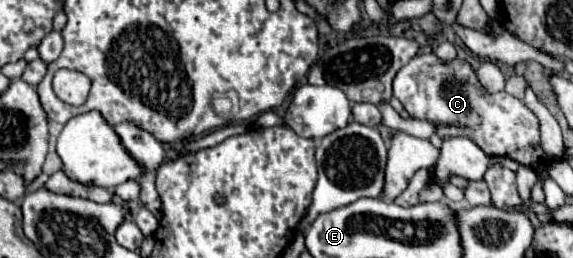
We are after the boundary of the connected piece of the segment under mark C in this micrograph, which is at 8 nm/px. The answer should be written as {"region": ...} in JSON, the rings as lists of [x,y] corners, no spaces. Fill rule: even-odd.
{"region":[[[420,54],[402,66],[394,78],[394,96],[402,102],[410,118],[426,120],[436,128],[436,136],[470,138],[490,158],[508,156],[536,172],[550,168],[554,158],[540,146],[540,120],[524,100],[506,90],[486,94],[474,68],[466,60],[444,62],[436,54]]]}

